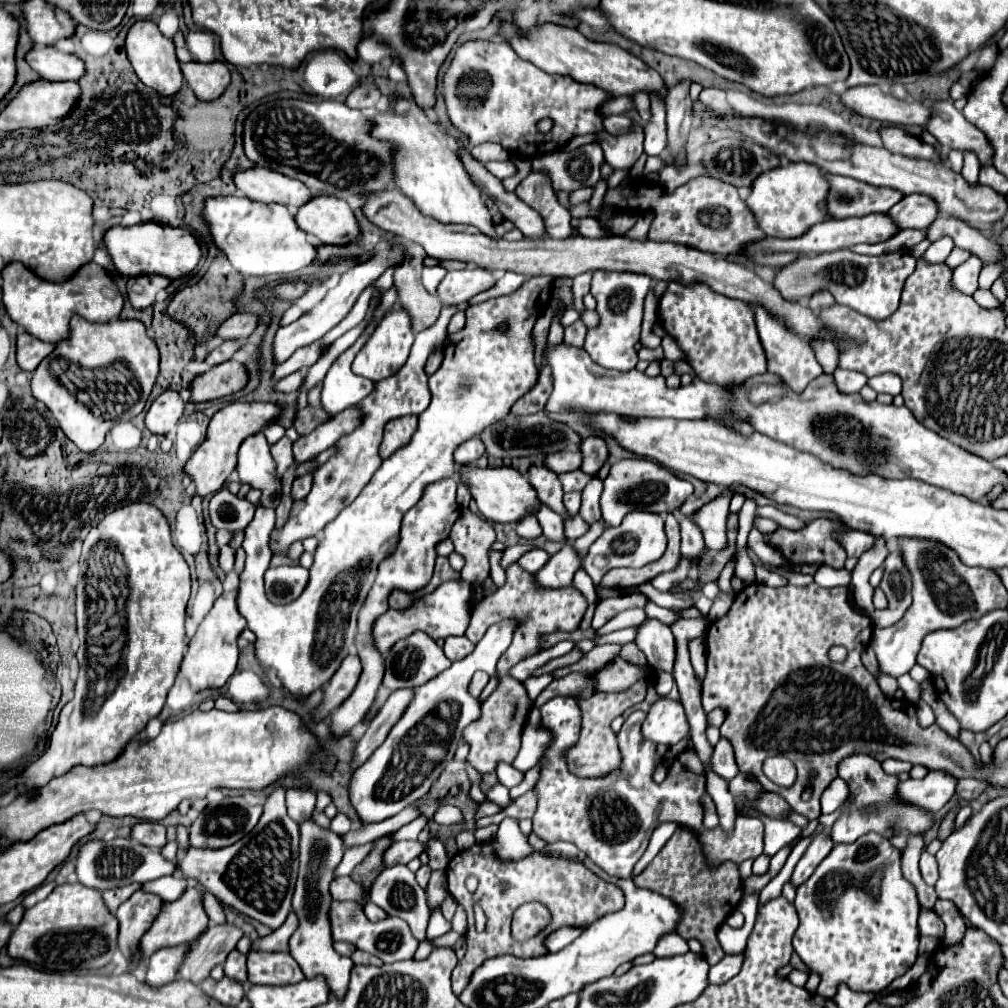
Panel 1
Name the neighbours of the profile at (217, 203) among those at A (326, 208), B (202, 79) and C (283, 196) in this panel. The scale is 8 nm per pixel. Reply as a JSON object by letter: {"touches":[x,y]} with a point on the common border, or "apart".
{"A":{"touches":[301,228]},"B":"apart","C":{"touches":[264,202]}}

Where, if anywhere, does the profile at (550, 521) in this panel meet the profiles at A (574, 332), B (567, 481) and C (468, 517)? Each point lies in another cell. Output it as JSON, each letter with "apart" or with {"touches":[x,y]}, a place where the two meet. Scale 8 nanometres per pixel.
{"A":"apart","B":"apart","C":"apart"}

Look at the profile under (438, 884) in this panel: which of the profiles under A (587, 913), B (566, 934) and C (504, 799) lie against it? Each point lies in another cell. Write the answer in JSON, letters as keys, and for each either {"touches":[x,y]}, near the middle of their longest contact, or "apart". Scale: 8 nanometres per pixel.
{"A":{"touches":[447,882]},"B":"apart","C":"apart"}

